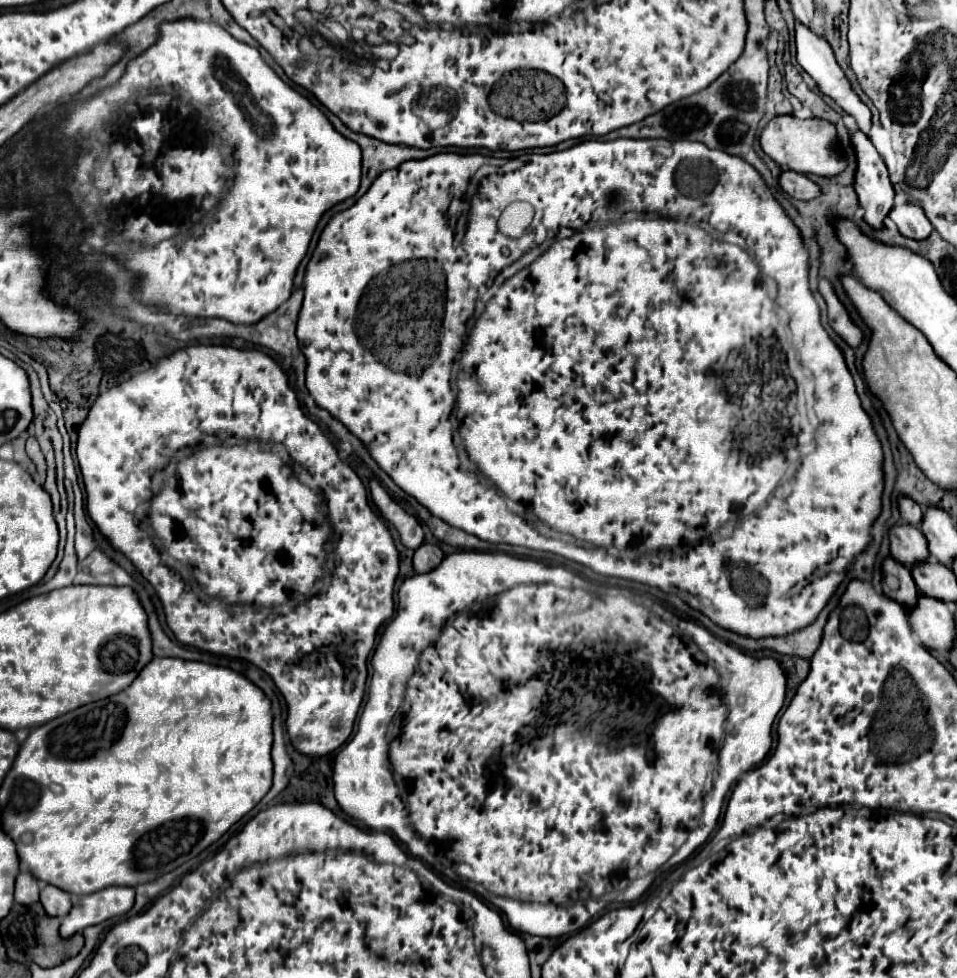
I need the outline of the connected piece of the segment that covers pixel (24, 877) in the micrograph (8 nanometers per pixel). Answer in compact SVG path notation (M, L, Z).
M23 871L15 881L15 901L21 905L33 905L39 901L39 881L29 871Z

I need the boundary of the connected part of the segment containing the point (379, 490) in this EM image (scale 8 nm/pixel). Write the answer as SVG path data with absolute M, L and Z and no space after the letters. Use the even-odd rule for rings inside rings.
M377 479L369 481L369 489L371 489L373 503L379 507L381 515L389 523L395 525L395 529L399 531L399 537L401 537L403 545L409 547L409 549L417 549L423 543L423 529L421 529L417 517L409 515L403 507L399 507Z

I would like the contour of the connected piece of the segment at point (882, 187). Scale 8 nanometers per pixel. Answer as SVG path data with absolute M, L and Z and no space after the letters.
M859 129L851 131L851 145L857 155L857 171L853 187L857 191L859 205L865 209L865 221L871 227L879 229L883 225L883 219L889 215L895 197L889 173L877 149L863 131Z

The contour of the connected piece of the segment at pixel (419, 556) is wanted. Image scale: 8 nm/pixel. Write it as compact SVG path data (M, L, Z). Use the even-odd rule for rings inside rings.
M423 543L415 555L413 555L413 567L417 573L427 573L431 569L435 569L441 561L443 561L443 551L441 547L433 545L433 543Z

